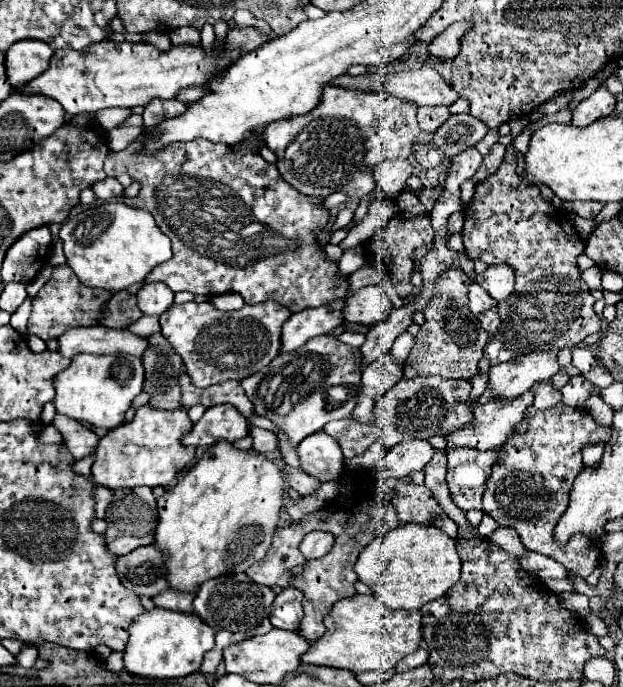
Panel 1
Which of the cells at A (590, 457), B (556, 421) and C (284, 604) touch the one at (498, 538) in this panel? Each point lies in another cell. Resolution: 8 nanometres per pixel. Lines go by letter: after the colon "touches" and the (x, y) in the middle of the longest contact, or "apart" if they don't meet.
A: apart
B: touches (517, 535)
C: apart

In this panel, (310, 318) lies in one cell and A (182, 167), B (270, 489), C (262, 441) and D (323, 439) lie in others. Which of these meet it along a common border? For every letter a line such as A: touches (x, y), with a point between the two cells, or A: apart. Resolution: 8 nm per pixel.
A: touches (318, 306)
B: apart
C: apart
D: apart

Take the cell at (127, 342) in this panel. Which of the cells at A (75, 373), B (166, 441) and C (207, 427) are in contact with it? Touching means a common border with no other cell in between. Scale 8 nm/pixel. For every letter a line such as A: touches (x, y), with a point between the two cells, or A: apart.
A: touches (108, 353)
B: apart
C: apart

